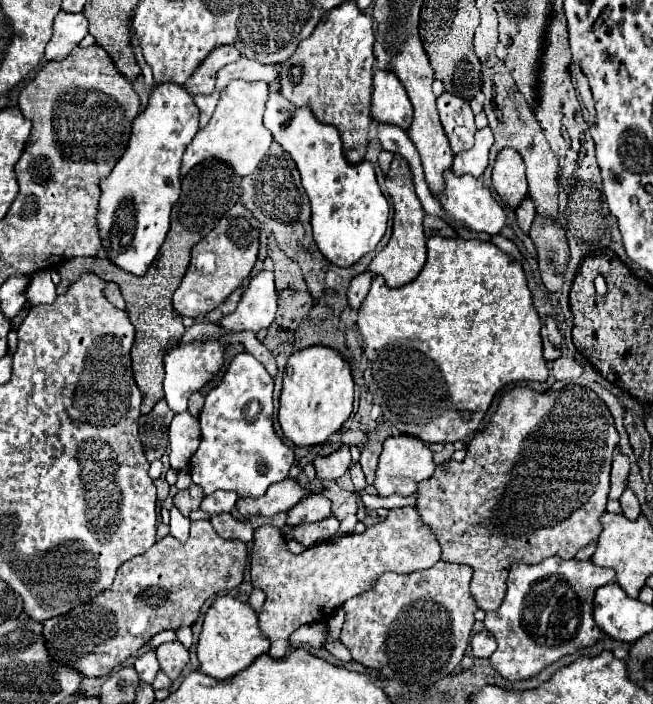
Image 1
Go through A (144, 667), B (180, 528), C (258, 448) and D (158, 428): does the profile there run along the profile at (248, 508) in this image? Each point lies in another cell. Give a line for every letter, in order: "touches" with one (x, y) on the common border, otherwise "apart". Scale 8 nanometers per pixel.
A: apart
B: apart
C: touches (265, 491)
D: apart

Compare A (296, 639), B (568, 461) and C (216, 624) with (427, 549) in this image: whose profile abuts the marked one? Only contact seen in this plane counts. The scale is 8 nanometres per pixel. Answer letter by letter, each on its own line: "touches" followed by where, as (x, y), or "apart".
A: touches (301, 626)
B: touches (429, 530)
C: touches (263, 634)

